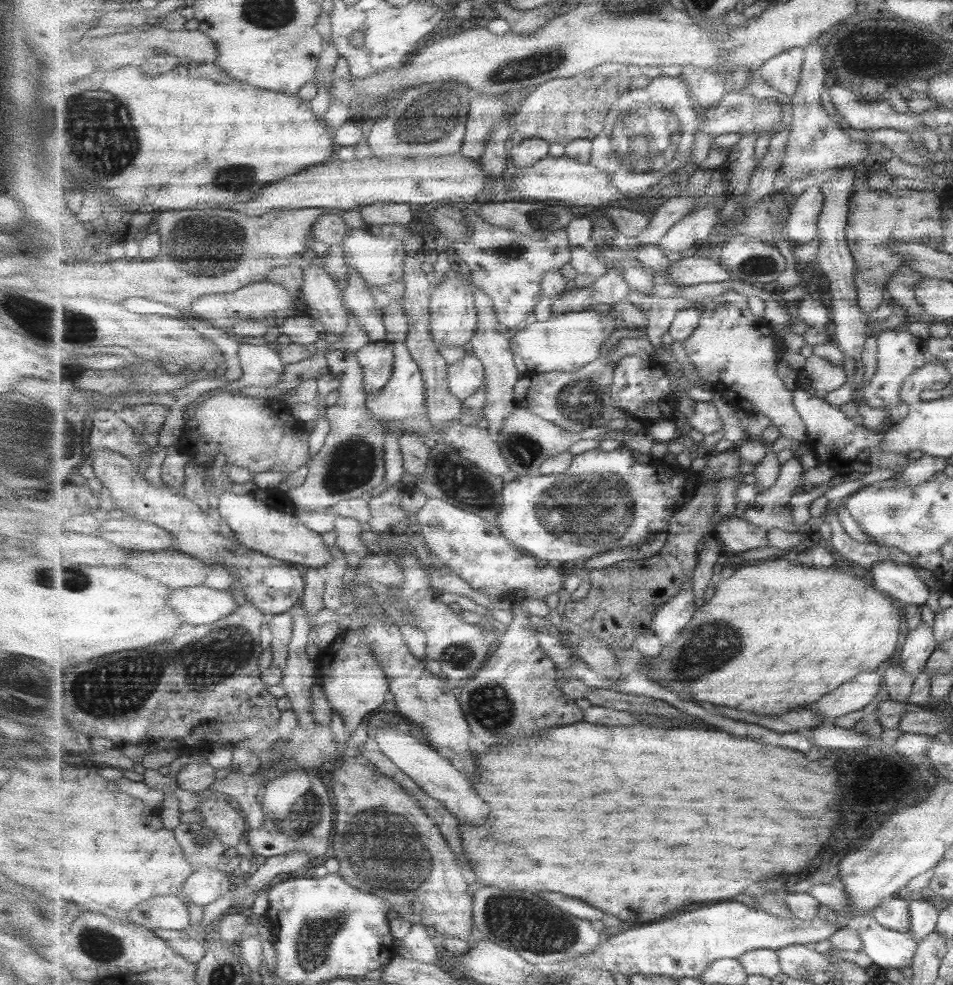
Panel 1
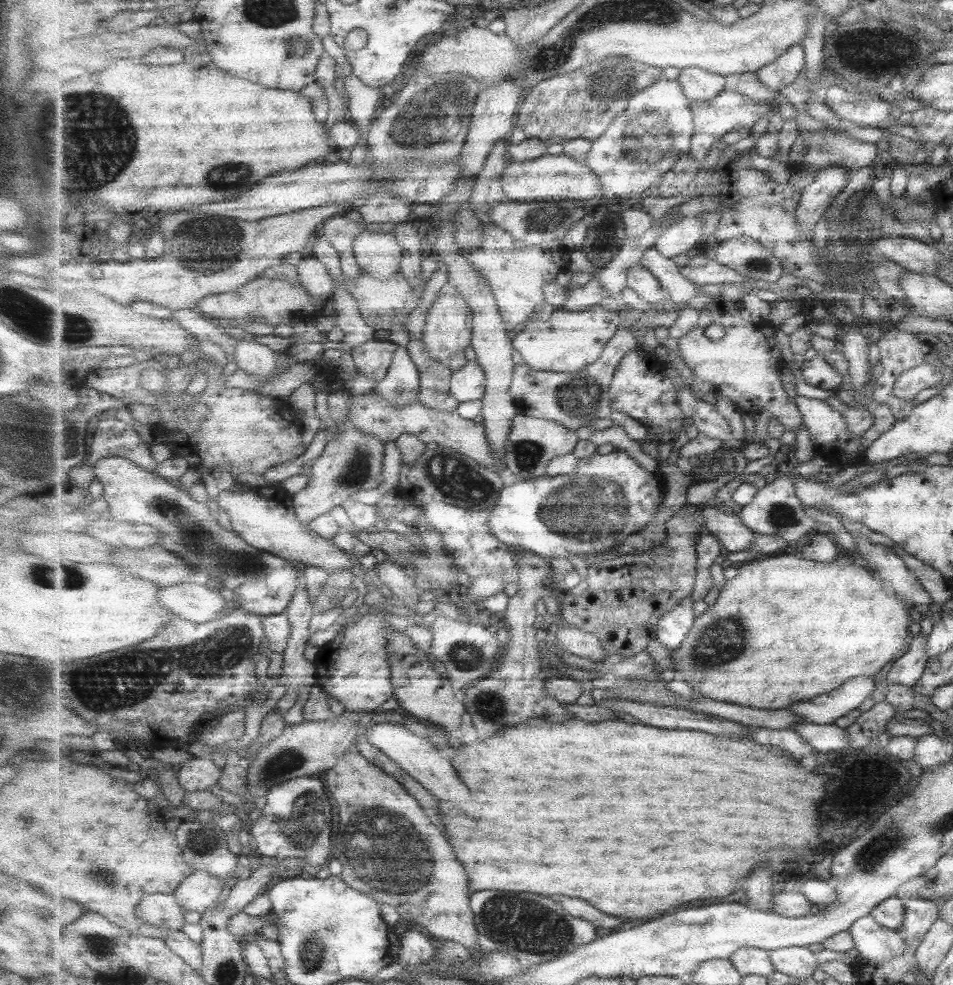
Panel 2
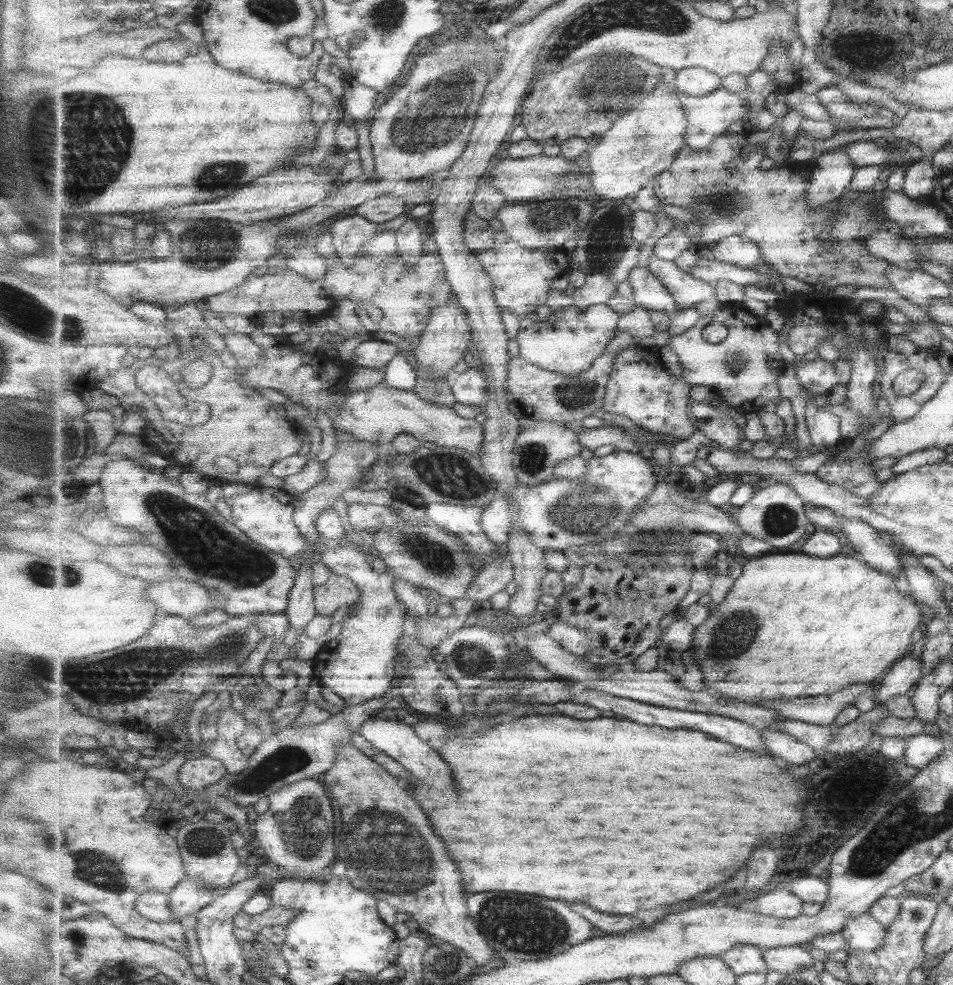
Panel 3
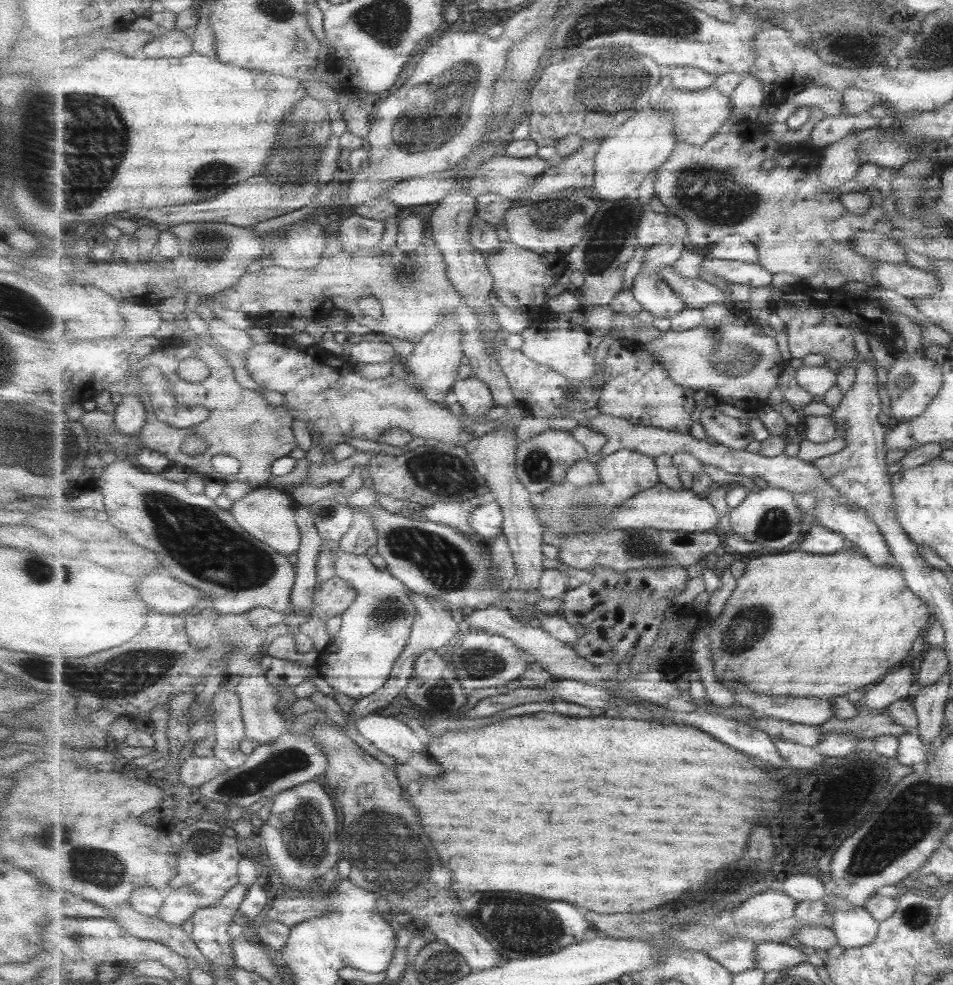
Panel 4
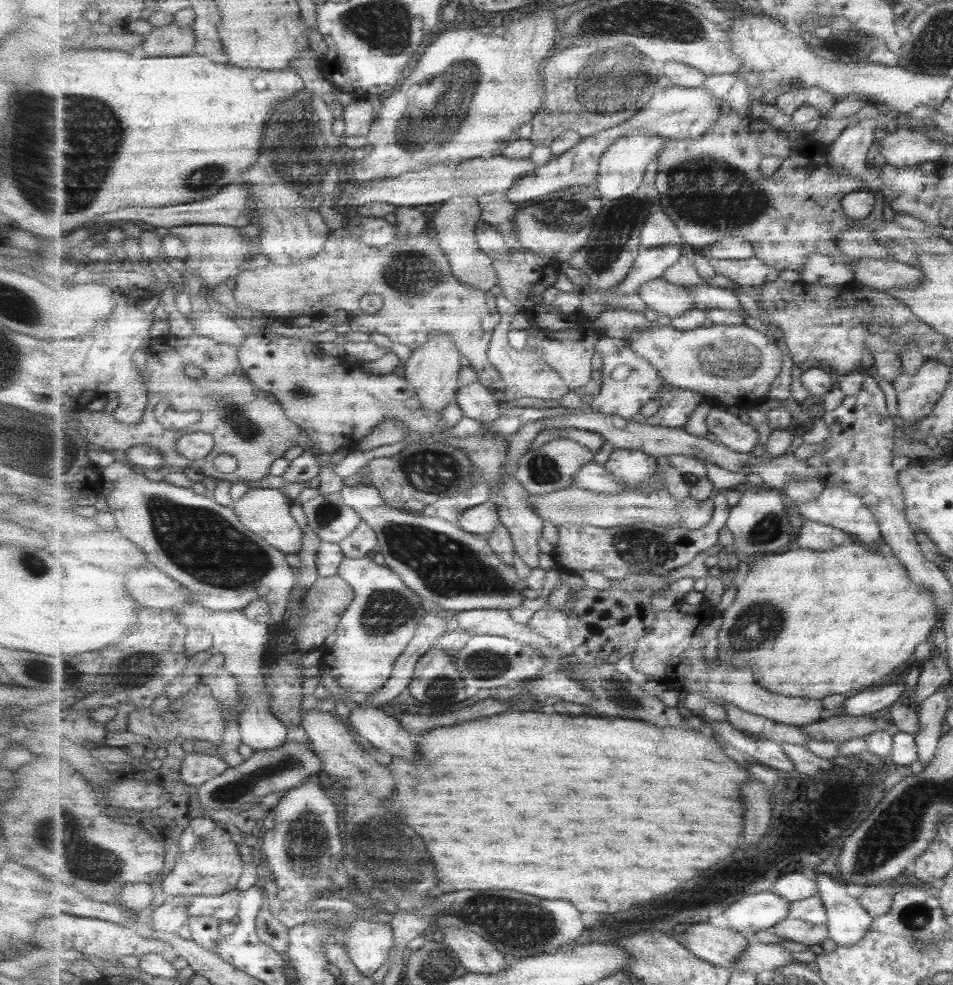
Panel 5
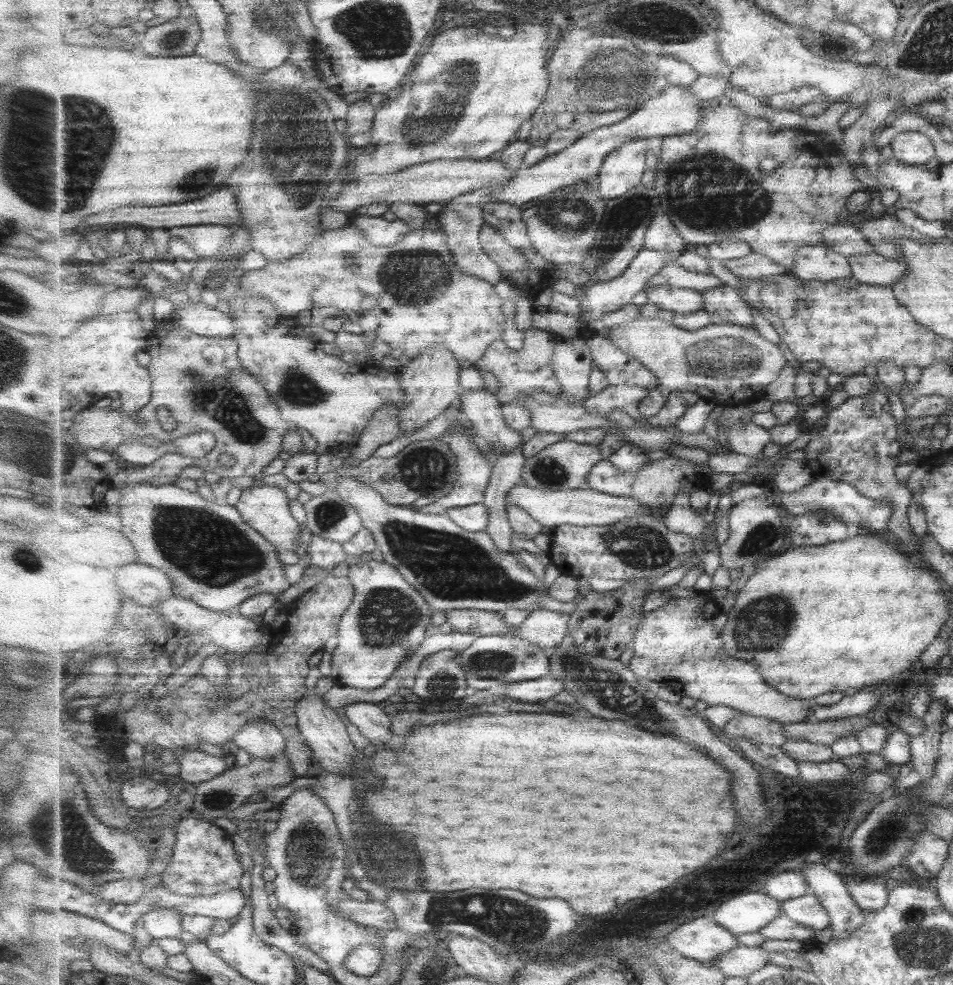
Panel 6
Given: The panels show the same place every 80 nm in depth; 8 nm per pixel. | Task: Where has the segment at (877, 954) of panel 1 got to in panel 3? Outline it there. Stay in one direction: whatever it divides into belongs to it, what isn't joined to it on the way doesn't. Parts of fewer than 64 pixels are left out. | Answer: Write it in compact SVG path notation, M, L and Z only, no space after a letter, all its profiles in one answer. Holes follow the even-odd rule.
M865 913L857 918L850 918L841 933L850 944L850 950L873 952L883 946L888 932L878 919Z

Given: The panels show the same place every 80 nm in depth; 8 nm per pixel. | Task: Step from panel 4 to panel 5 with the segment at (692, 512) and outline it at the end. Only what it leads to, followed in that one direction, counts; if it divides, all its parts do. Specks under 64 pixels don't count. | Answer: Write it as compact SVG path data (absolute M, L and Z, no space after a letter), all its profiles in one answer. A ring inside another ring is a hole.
M577 486L563 488L549 494L530 494L530 499L538 513L546 521L550 521L557 527L563 524L591 525L594 527L611 528L613 526L635 525L642 522L662 526L663 528L676 529L679 526L689 530L699 530L707 526L707 522L713 518L713 499L698 501L691 494L680 501L671 496L667 489L649 489L648 491L623 491L621 493L597 494L590 490L583 490Z

